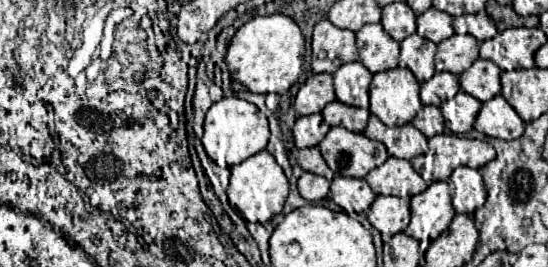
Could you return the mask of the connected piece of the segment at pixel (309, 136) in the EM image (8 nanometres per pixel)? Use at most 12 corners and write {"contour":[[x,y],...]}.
{"contour":[[320,114],[300,116],[292,128],[298,148],[320,144],[330,126]]}

